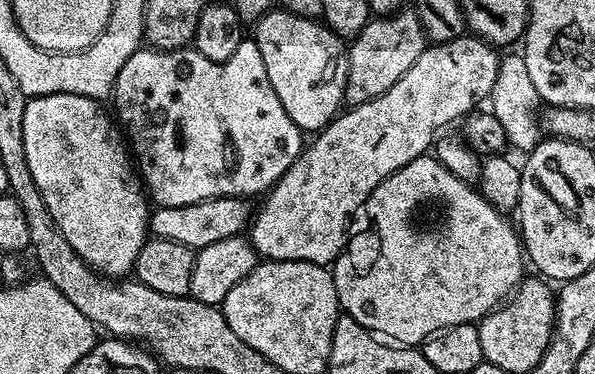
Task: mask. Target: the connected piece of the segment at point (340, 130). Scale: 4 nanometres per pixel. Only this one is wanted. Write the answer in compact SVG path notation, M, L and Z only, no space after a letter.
M466 35L459 39L451 39L447 43L439 43L438 45L430 44L421 54L419 59L415 59L415 63L406 73L402 75L387 91L383 91L383 95L372 97L370 101L364 101L358 105L346 108L344 111L338 112L337 116L316 134L317 137L313 142L306 144L302 153L295 159L295 163L291 163L291 167L285 174L274 183L273 188L264 194L265 202L261 205L261 210L256 210L255 216L252 218L251 224L247 229L247 237L254 249L262 258L270 261L310 261L316 265L328 266L336 261L337 256L347 244L347 232L345 228L349 225L349 216L358 208L364 206L366 199L371 195L371 191L375 187L379 187L379 183L383 183L383 179L387 179L395 171L399 171L399 167L407 167L407 163L411 163L411 159L416 157L424 157L430 152L431 146L434 144L435 138L442 132L444 125L449 125L452 121L464 118L466 115L474 112L478 108L480 101L484 102L488 98L489 93L493 89L495 83L495 75L499 71L499 53L494 46L482 41L480 37Z

